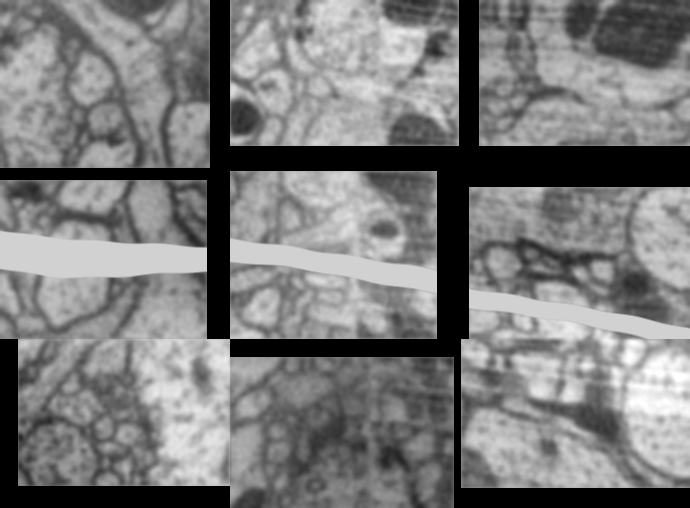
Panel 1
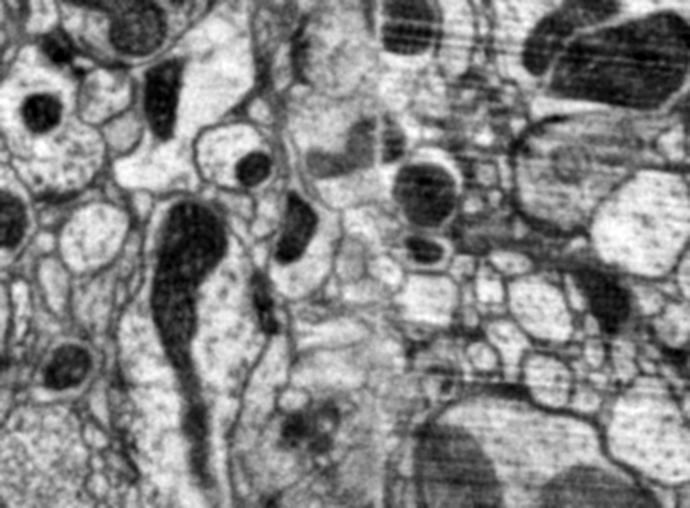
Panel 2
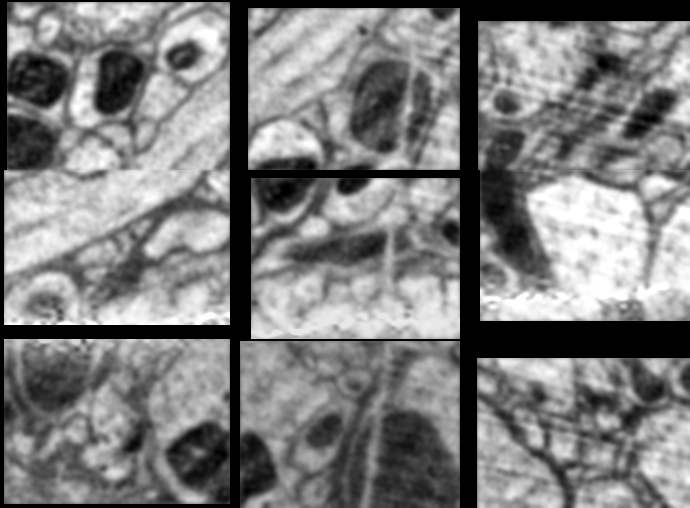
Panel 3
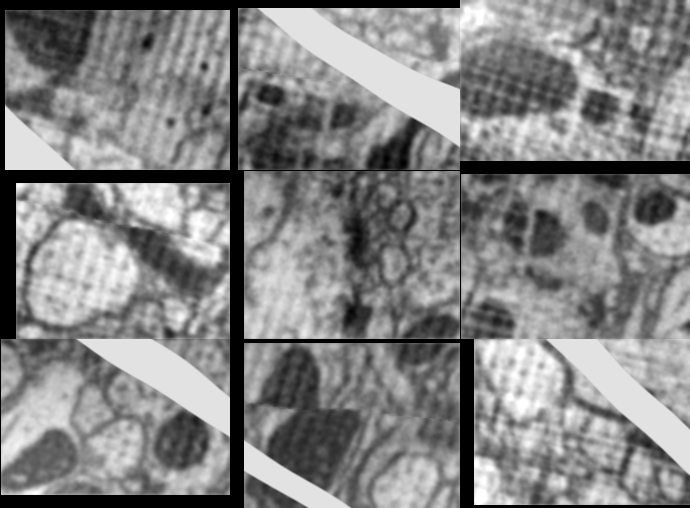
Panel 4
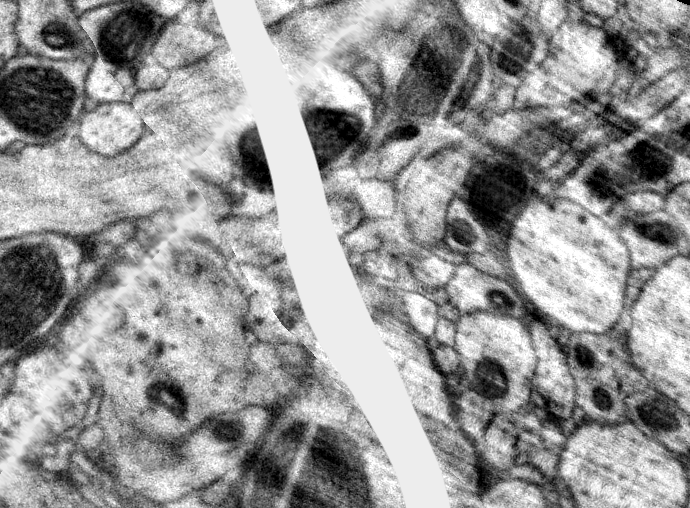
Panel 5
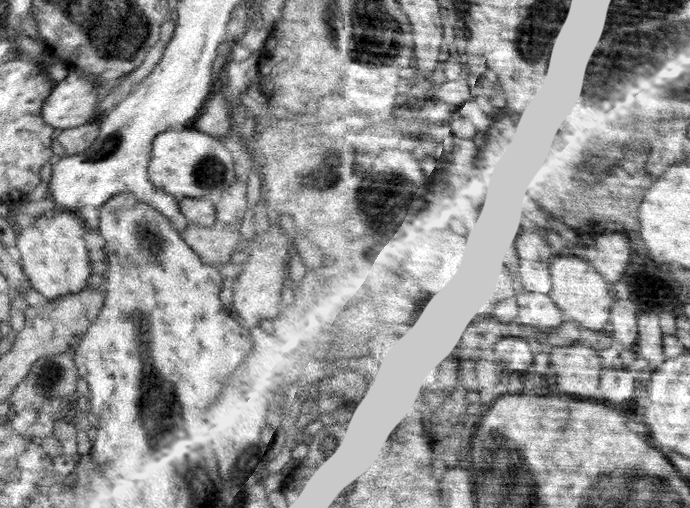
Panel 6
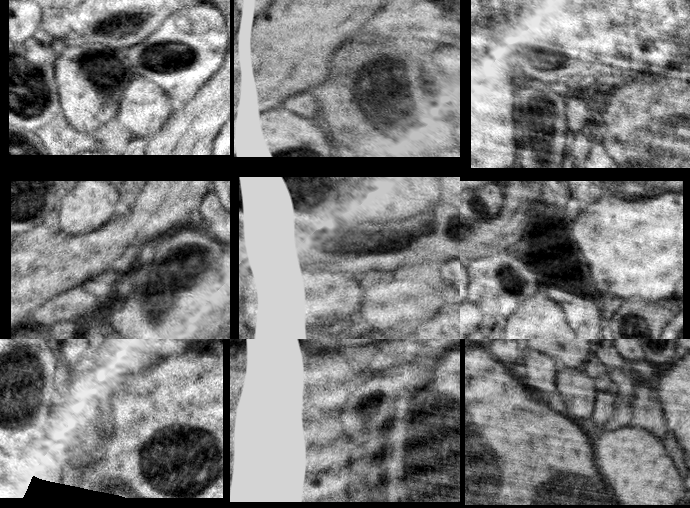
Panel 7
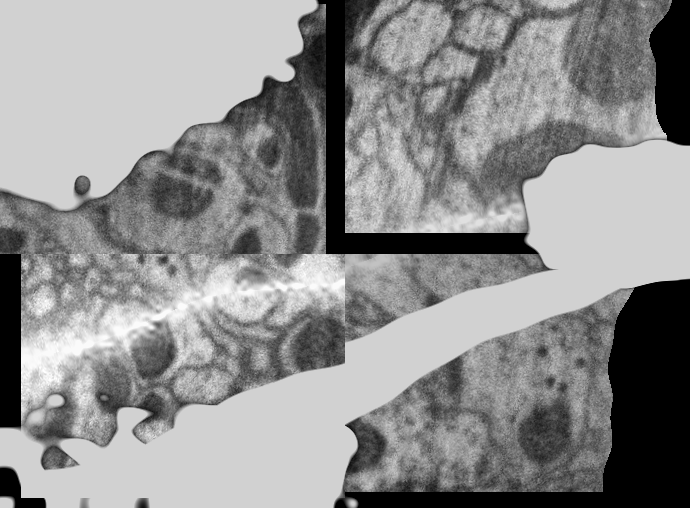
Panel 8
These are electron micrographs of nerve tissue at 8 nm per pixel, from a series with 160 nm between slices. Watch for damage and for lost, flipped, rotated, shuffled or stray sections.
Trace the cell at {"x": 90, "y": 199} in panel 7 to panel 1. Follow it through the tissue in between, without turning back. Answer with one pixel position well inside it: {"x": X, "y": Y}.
{"x": 77, "y": 285}

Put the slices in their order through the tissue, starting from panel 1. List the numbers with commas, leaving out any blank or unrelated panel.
1, 6, 2, 4, 8, 7, 3, 5

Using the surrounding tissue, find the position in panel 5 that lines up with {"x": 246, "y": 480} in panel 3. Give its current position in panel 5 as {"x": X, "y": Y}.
{"x": 165, "y": 457}

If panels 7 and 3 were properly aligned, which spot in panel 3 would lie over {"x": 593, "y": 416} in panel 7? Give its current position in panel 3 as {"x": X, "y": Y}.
{"x": 580, "y": 459}

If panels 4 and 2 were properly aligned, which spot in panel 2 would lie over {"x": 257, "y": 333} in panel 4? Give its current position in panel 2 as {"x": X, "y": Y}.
{"x": 221, "y": 344}

